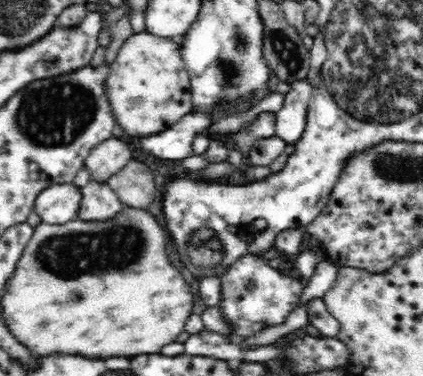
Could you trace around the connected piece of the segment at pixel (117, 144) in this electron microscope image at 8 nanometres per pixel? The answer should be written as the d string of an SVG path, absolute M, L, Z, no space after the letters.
M113 136L89 151L84 166L90 172L91 179L106 182L131 160L127 144Z

